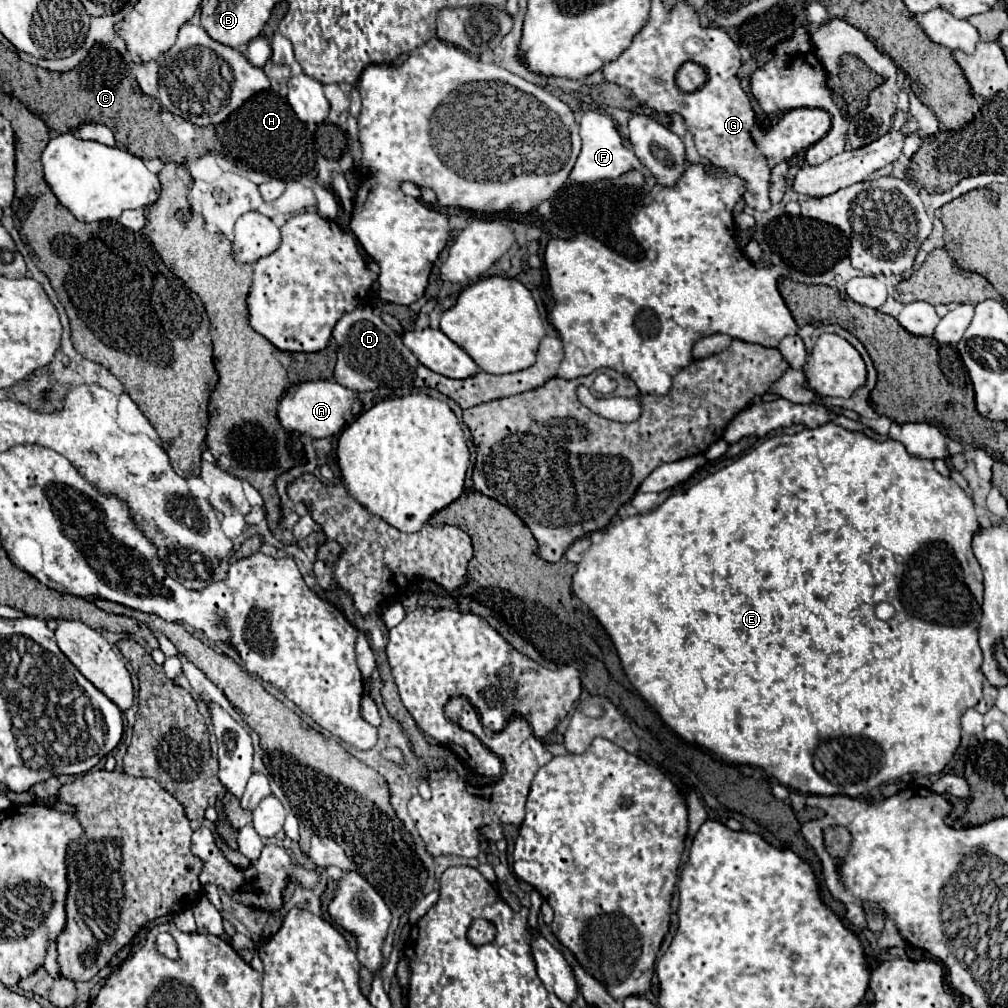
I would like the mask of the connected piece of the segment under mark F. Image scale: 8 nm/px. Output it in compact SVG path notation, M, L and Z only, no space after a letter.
M589 110L581 116L579 120L579 134L583 138L583 148L581 154L569 174L571 182L577 184L593 184L605 178L619 178L621 174L629 172L629 170L639 170L647 180L653 180L653 174L639 162L639 158L635 156L635 152L631 148L623 146L623 140L611 120L611 116L597 112L597 110Z

